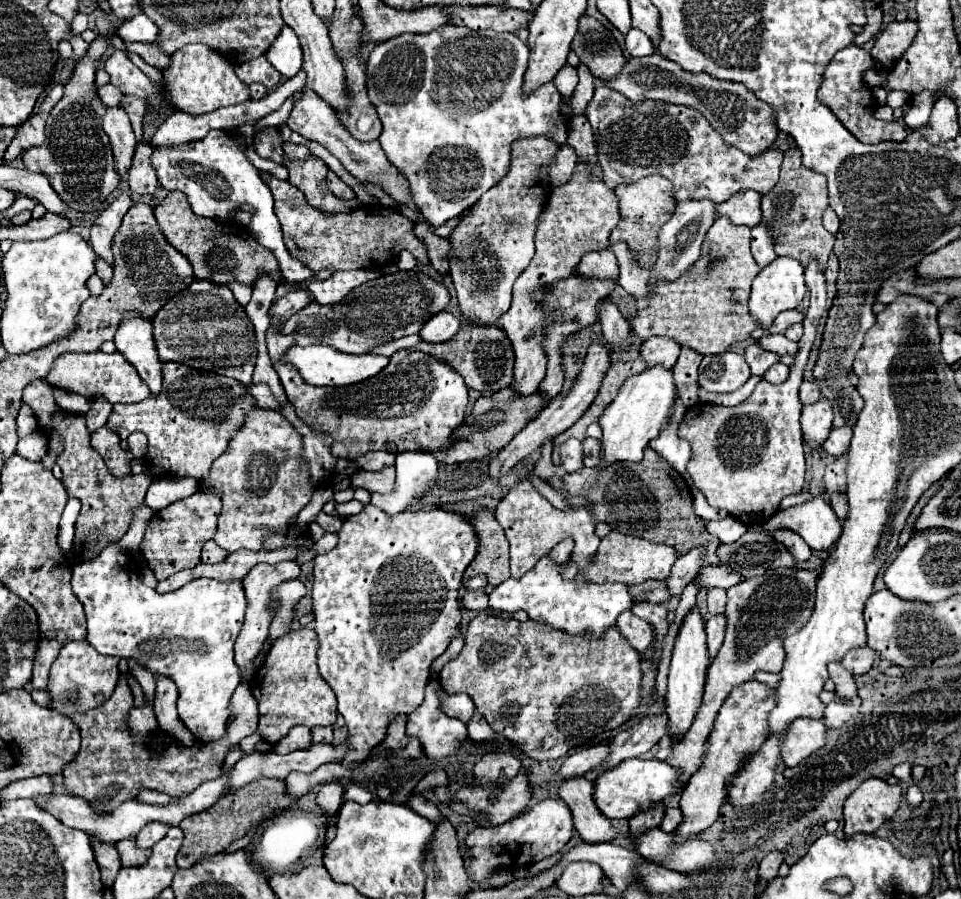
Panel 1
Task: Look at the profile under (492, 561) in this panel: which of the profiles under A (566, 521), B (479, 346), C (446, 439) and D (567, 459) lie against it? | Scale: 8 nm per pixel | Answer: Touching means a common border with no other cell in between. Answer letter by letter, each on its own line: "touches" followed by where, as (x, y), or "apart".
A: touches (507, 539)
B: apart
C: apart
D: apart

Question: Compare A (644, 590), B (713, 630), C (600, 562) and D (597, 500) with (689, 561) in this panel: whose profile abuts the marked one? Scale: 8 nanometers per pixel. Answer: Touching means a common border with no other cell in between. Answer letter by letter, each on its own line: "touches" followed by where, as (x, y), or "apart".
A: touches (668, 587)
B: apart
C: touches (671, 568)
D: touches (693, 548)

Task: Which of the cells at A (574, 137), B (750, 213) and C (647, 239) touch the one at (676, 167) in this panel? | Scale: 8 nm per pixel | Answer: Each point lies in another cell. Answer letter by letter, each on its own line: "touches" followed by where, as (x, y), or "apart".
A: touches (593, 137)
B: touches (739, 192)
C: touches (648, 175)

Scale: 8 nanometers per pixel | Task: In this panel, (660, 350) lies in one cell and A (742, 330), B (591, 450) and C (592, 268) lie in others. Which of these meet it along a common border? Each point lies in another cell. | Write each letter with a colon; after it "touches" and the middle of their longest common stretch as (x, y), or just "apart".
A: touches (660, 336)
B: apart
C: apart

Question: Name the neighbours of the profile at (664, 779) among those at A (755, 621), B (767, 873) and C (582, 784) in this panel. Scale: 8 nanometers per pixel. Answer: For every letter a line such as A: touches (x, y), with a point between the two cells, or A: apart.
A: touches (678, 768)
B: apart
C: touches (597, 806)

